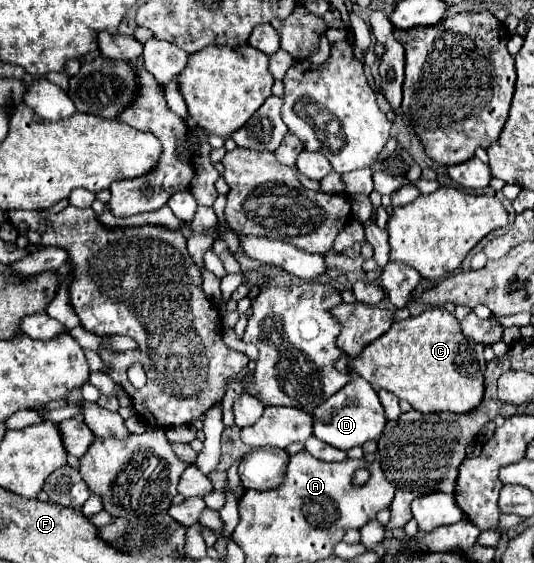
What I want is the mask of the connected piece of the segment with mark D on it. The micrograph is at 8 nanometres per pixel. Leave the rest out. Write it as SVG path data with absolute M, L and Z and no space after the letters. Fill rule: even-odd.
M355 376L347 386L343 386L343 390L339 390L333 398L315 408L313 420L313 436L339 450L349 450L353 446L363 446L369 440L377 440L387 422L377 392L365 378L359 376Z

